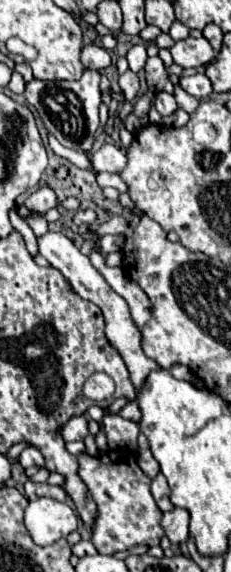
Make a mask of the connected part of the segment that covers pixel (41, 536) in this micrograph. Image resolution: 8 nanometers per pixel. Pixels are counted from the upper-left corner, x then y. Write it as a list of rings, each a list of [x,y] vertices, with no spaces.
[[[36,498],[24,512],[24,526],[38,546],[48,546],[74,532],[78,518],[66,502],[58,502],[54,498]]]

